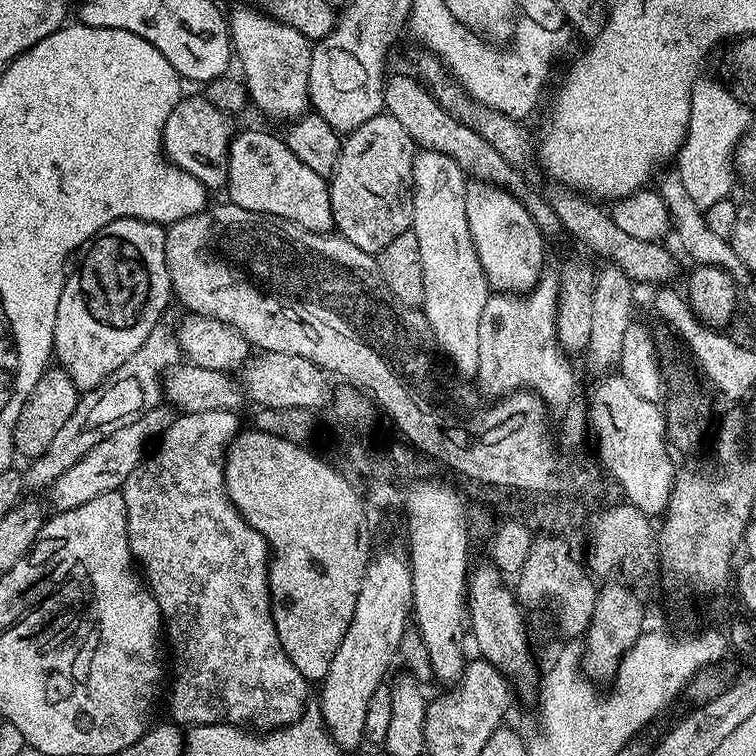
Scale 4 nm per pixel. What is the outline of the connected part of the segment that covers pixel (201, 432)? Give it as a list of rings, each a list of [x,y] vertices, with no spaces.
[[[226,410],[185,412],[177,415],[171,426],[164,431],[164,435],[159,437],[151,455],[145,459],[143,464],[137,466],[134,474],[130,474],[130,478],[126,478],[122,489],[126,502],[126,526],[128,527],[128,541],[132,558],[142,569],[143,579],[158,602],[160,619],[166,629],[167,643],[168,640],[172,643],[172,664],[176,667],[176,677],[172,680],[172,693],[168,696],[168,708],[172,711],[171,719],[181,726],[238,724],[251,726],[256,730],[284,728],[288,724],[293,724],[310,704],[310,700],[308,700],[309,681],[305,680],[304,675],[298,670],[298,666],[294,666],[294,662],[290,662],[286,650],[282,648],[276,623],[272,617],[274,600],[268,586],[268,561],[270,559],[268,541],[264,539],[263,534],[255,532],[242,513],[233,506],[232,499],[228,497],[228,491],[224,485],[224,458],[228,455],[228,447],[241,431],[240,418],[237,413]]]

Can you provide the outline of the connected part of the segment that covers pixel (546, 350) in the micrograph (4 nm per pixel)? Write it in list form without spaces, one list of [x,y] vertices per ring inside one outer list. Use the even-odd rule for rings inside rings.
[[[541,275],[540,281],[527,294],[509,294],[500,290],[489,295],[478,325],[478,370],[475,379],[480,380],[481,390],[489,392],[489,397],[492,398],[521,390],[537,392],[553,413],[560,414],[577,399],[576,372],[556,337],[556,307],[560,281],[555,275],[548,275]]]

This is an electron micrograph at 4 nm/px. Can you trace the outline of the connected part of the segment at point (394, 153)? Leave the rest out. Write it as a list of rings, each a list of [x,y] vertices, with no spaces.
[[[381,114],[362,122],[343,137],[340,161],[330,177],[328,193],[339,235],[354,246],[379,254],[398,234],[412,226],[412,171],[418,145],[397,118]]]

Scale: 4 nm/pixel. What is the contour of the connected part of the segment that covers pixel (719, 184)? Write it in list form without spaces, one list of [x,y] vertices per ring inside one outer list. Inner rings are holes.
[[[697,79],[692,85],[690,94],[690,120],[686,130],[684,144],[680,148],[674,160],[675,171],[679,172],[682,178],[682,186],[686,186],[686,191],[692,197],[694,203],[704,211],[714,206],[715,202],[720,202],[733,195],[732,176],[734,177],[734,157],[738,142],[748,133],[749,128],[753,127],[753,109],[742,103],[723,83],[715,84],[712,80]]]

